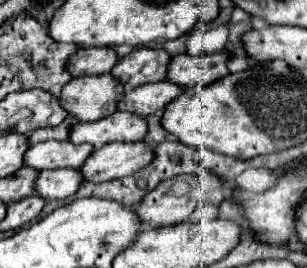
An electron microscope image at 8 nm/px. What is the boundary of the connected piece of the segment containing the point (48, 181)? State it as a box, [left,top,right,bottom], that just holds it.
[34,168,82,200]

